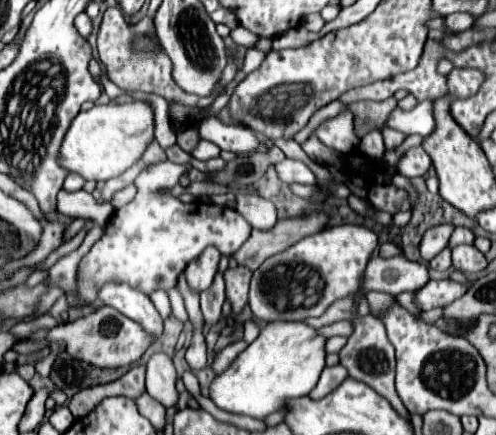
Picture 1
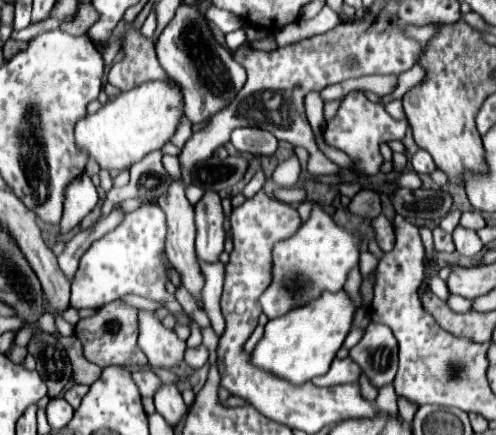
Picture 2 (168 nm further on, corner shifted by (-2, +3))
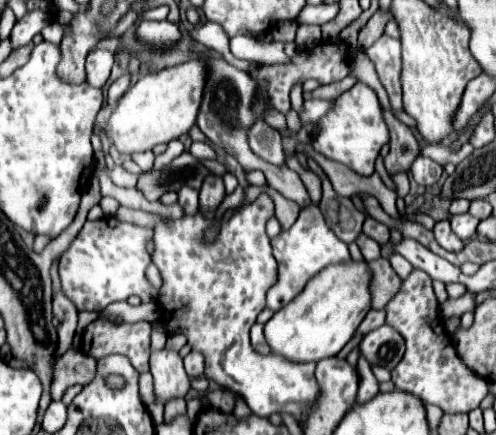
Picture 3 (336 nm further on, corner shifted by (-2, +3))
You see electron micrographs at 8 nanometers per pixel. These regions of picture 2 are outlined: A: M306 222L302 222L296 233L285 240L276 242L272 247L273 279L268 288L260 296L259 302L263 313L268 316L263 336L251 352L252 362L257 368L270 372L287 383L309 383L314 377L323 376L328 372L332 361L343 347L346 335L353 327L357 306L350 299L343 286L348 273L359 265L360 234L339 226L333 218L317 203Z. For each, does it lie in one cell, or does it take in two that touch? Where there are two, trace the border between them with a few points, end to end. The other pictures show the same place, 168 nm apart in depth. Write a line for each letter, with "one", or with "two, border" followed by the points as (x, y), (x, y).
A: two, border (343, 289), (335, 292), (324, 290), (310, 303), (294, 307), (282, 315), (268, 319)

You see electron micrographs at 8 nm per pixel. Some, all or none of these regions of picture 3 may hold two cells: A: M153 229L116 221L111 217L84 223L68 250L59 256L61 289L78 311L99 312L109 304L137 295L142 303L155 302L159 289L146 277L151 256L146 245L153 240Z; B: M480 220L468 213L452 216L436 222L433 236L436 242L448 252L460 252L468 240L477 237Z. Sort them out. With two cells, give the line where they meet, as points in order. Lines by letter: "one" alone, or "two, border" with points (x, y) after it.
A: one
B: two, border (449, 219), (450, 228), (464, 243)

